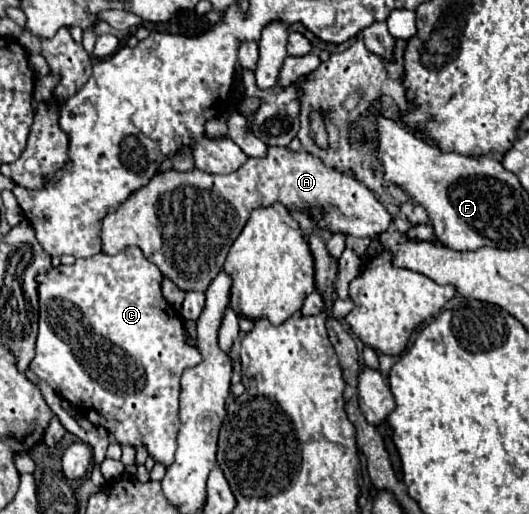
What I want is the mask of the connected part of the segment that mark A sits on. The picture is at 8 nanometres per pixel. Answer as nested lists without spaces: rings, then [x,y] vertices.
[[[269,146],[267,148],[267,154],[263,156],[263,158],[249,158],[239,170],[235,170],[235,172],[231,172],[231,174],[209,174],[209,172],[203,172],[203,170],[197,170],[197,168],[193,168],[193,170],[189,170],[189,172],[179,172],[179,170],[175,170],[175,168],[171,168],[169,172],[157,172],[153,178],[151,178],[151,182],[147,182],[147,186],[141,186],[139,190],[135,190],[135,194],[129,194],[129,198],[127,198],[127,202],[121,202],[119,206],[117,206],[117,210],[113,210],[113,212],[109,212],[107,214],[107,218],[103,218],[103,222],[101,222],[101,248],[103,248],[103,252],[105,254],[119,254],[123,248],[127,248],[127,246],[139,246],[141,250],[143,250],[143,254],[161,270],[161,274],[163,276],[167,276],[169,280],[173,280],[181,290],[199,290],[199,292],[205,292],[207,290],[207,286],[211,284],[211,280],[221,272],[221,268],[223,268],[223,262],[225,262],[225,258],[227,258],[227,252],[229,252],[229,248],[231,248],[231,244],[235,242],[235,238],[241,234],[241,230],[243,230],[243,226],[245,226],[245,222],[247,222],[247,218],[249,218],[249,214],[251,214],[251,210],[253,208],[261,208],[261,206],[271,206],[271,204],[275,204],[275,202],[279,202],[279,204],[283,204],[287,210],[299,210],[299,212],[305,212],[307,216],[311,216],[315,222],[317,222],[317,226],[319,228],[323,228],[323,230],[329,230],[329,232],[339,232],[339,234],[347,234],[347,236],[359,236],[359,238],[363,238],[363,236],[369,236],[369,238],[373,238],[373,236],[377,236],[377,234],[381,234],[383,230],[387,230],[389,226],[391,226],[391,214],[387,212],[387,208],[375,198],[375,194],[367,188],[367,186],[363,186],[359,180],[355,180],[355,178],[351,178],[351,176],[347,176],[347,174],[343,174],[343,172],[339,172],[339,170],[335,170],[335,168],[329,168],[329,166],[325,166],[317,156],[313,156],[313,154],[309,154],[309,152],[293,152],[293,150],[289,150],[289,148],[281,148],[281,146]]]

